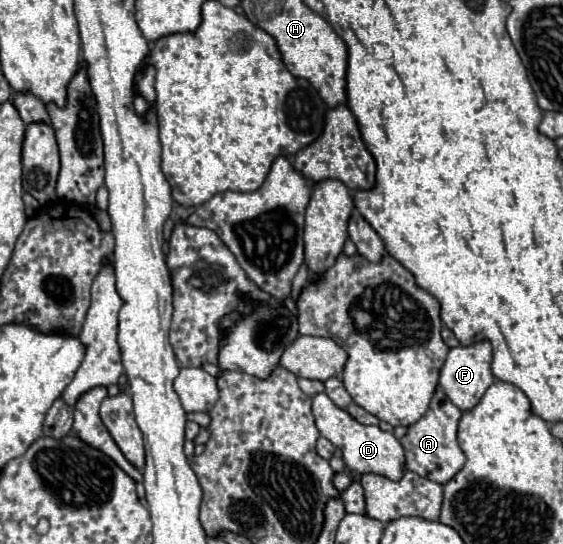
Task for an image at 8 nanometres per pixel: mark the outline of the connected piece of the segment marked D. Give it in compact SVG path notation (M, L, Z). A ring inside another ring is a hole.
M317 393L313 397L313 417L315 417L315 425L319 429L319 433L329 439L335 447L339 447L343 451L343 461L347 463L347 467L359 475L363 473L379 473L385 475L393 481L397 481L403 475L405 469L405 457L403 457L403 447L401 443L395 439L393 433L381 431L375 425L363 425L357 419L353 419L345 409L337 407L327 393Z

